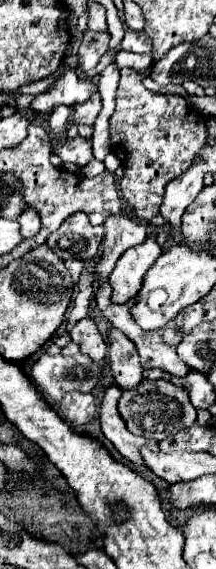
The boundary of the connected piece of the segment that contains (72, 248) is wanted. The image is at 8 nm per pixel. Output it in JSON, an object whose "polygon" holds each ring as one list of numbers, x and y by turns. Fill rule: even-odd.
{"polygon":[[77,212,69,216,61,224,61,228,47,238,47,244,61,260,93,260,97,258,103,236,103,226,91,226,89,216]]}

